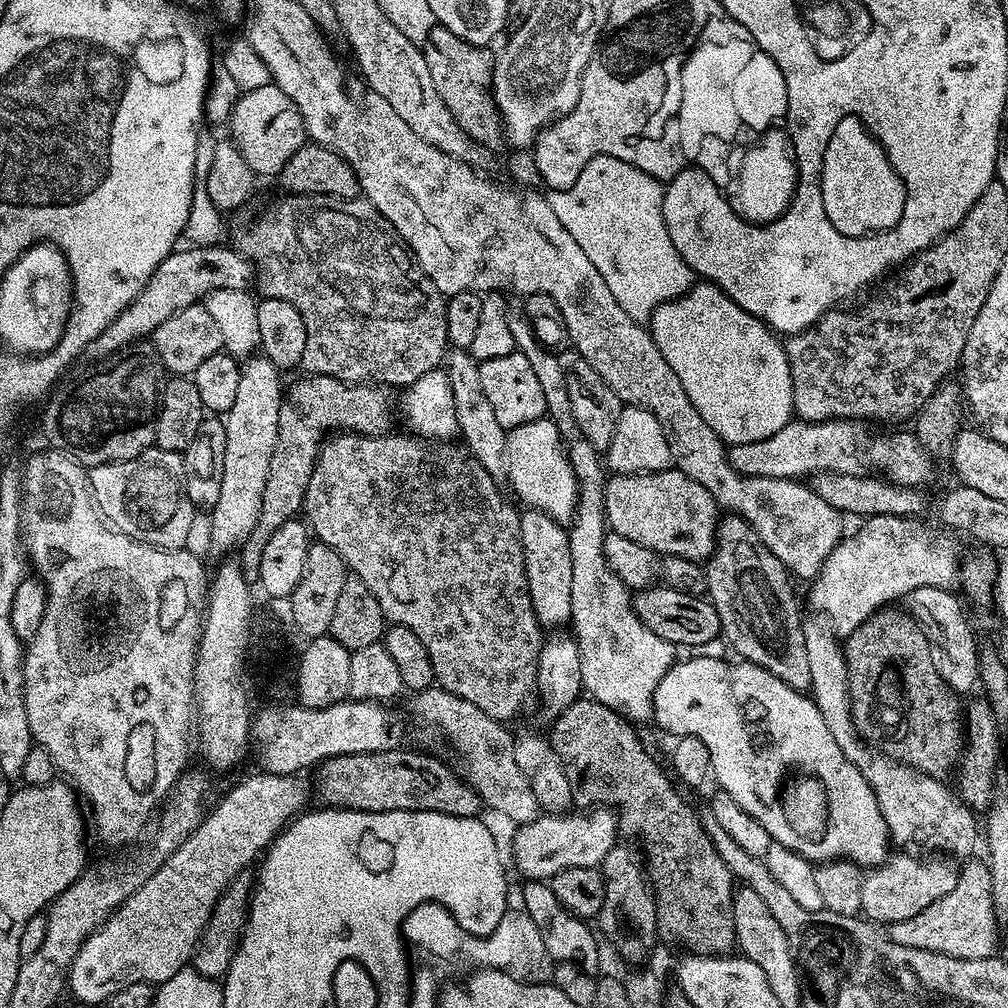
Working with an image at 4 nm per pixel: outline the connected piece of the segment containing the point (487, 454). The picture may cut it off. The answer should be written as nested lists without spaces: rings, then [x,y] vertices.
[[[456,350],[447,357],[444,371],[447,374],[451,394],[454,398],[455,418],[458,419],[459,424],[458,432],[465,447],[488,473],[499,477],[505,471],[504,456],[507,433],[498,422],[498,418],[495,417],[486,392],[482,390],[479,363],[472,359],[467,351]]]

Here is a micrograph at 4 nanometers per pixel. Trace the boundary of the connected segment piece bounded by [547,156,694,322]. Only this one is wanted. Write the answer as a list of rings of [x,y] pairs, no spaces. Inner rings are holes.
[[[596,156],[578,174],[578,182],[564,192],[552,192],[547,197],[548,204],[554,210],[558,222],[582,246],[582,254],[594,262],[598,274],[606,286],[610,286],[610,294],[614,294],[614,302],[630,314],[630,318],[644,322],[652,315],[652,311],[660,304],[676,300],[683,296],[694,283],[694,273],[686,266],[684,259],[674,250],[674,242],[670,242],[670,234],[666,230],[666,222],[662,214],[665,185],[650,174],[638,170],[638,166],[630,166],[630,162],[622,162],[622,158]]]

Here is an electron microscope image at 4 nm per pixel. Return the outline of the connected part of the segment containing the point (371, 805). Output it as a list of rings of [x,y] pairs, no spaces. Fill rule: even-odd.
[[[395,748],[390,751],[378,751],[378,752],[367,752],[366,754],[350,754],[349,756],[335,756],[329,760],[324,761],[323,764],[319,765],[318,773],[320,772],[320,781],[314,784],[314,792],[321,796],[323,803],[329,808],[349,808],[355,812],[393,812],[394,810],[406,810],[411,812],[434,812],[434,813],[446,813],[451,816],[458,817],[477,817],[482,810],[483,802],[479,795],[469,784],[464,781],[459,775],[458,777],[454,774],[453,770],[446,766],[442,761],[416,752],[414,750],[402,750],[403,748]]]

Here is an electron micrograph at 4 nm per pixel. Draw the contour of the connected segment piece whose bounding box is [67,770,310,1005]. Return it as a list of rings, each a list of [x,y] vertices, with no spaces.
[[[256,770],[253,776],[238,781],[221,798],[220,805],[207,813],[192,836],[188,836],[174,850],[174,854],[162,863],[158,872],[132,897],[126,898],[124,904],[105,921],[103,927],[83,943],[68,974],[69,993],[72,992],[76,999],[86,1004],[101,1005],[118,990],[130,984],[149,982],[153,986],[159,986],[187,967],[211,912],[224,892],[227,892],[236,877],[248,868],[247,864],[252,859],[255,861],[284,831],[289,821],[309,807],[310,784],[307,784],[304,778],[300,774],[279,776],[273,772]]]

